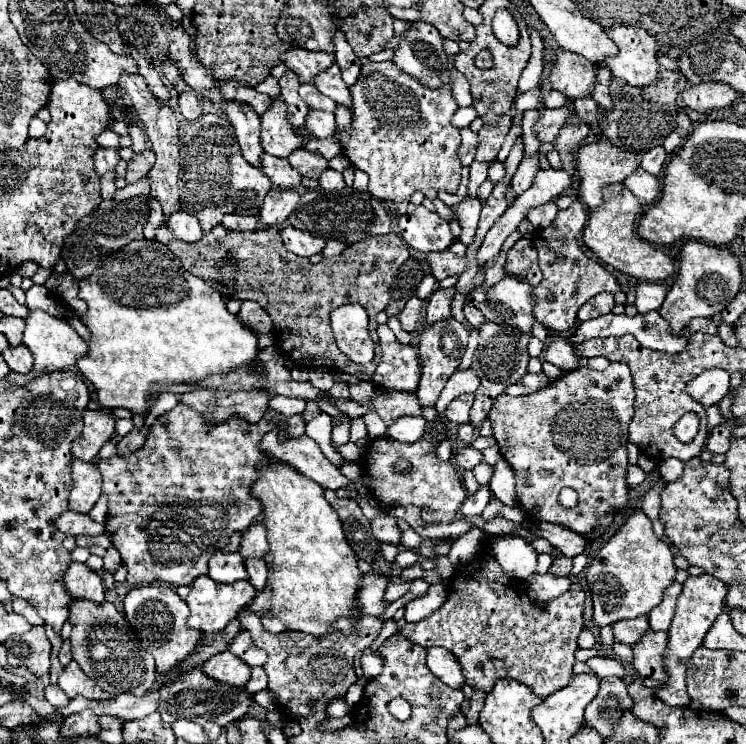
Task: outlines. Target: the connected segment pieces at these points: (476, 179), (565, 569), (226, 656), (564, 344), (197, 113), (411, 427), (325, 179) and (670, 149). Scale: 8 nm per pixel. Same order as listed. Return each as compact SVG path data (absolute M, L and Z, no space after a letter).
M473 161L471 167L469 167L469 195L477 197L477 189L479 185L487 179L487 171L489 171L489 163L479 163L479 161Z
M559 557L559 559L553 559L553 565L549 567L549 575L555 575L555 577L567 577L571 573L571 559L569 557Z
M231 651L215 655L213 659L209 659L209 663L205 663L205 667L201 667L201 671L211 679L217 679L221 683L233 683L237 687L245 685L251 677L251 667L245 661L237 659L237 655L233 655Z
M563 337L553 339L553 341L549 343L549 347L545 349L545 361L553 363L553 365L559 365L559 367L565 367L565 369L575 367L577 357L573 355L573 351L571 351L569 345L571 345L571 343L569 343L567 339L563 339Z
M179 93L179 111L187 121L195 121L201 117L201 99L195 93Z
M411 415L399 417L387 427L387 435L397 441L415 443L423 435L423 425L425 425L423 417L411 417Z
M327 169L327 171L321 173L319 185L321 185L321 189L325 189L325 191L339 191L339 189L345 187L343 175L341 175L339 171L333 171L333 169Z
M673 131L669 136L664 139L663 147L668 154L675 152L683 144L683 139L676 131Z

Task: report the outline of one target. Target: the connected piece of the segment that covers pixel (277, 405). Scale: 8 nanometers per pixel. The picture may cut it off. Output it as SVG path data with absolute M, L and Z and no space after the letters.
M273 395L269 405L271 405L273 411L277 411L285 417L301 415L305 411L305 401L303 399L289 399L289 397L281 397L281 395Z

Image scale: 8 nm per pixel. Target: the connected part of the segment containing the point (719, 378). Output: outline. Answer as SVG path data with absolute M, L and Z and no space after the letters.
M723 369L703 371L687 385L687 393L703 407L717 405L729 393L729 373Z

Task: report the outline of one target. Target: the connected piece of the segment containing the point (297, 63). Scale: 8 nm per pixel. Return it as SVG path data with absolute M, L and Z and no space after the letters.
M289 47L281 55L281 63L299 77L299 83L313 83L315 75L325 71L334 62L333 54L323 51L307 51L299 47Z

